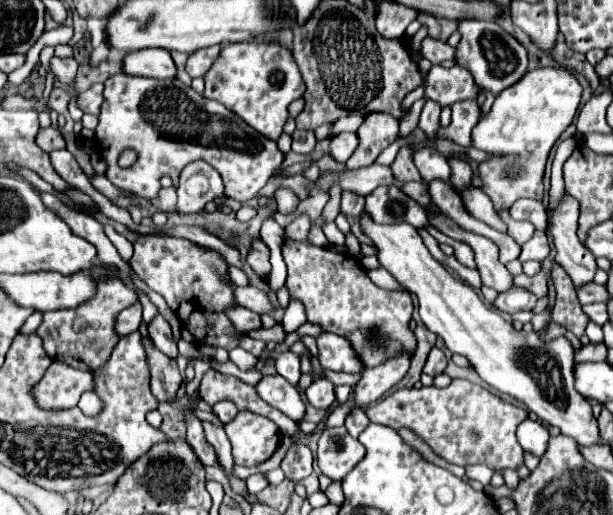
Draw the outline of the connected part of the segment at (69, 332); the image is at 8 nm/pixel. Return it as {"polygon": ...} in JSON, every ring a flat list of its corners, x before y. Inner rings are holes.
{"polygon":[[109,276,99,282,99,292,87,304,79,308,45,312,42,323,37,328,37,336,43,340,43,348,53,362,63,362,71,368,79,368,89,374,97,374,107,360,119,336,115,332,115,320,121,310,137,302,137,294,123,284,119,276]]}

